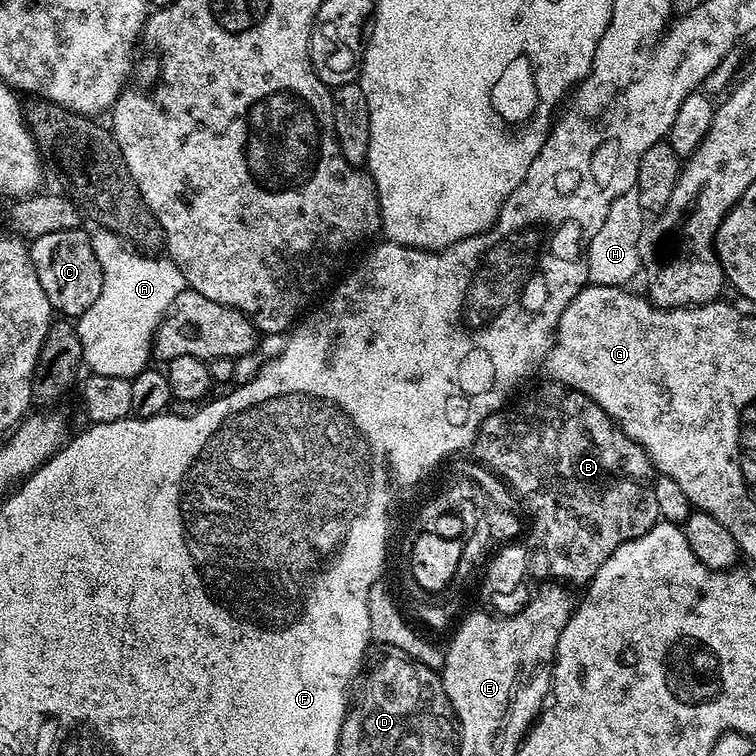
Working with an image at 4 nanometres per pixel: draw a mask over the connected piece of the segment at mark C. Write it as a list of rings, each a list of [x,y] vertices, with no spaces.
[[[83,227],[58,230],[54,234],[42,234],[42,238],[31,241],[32,265],[46,290],[46,298],[61,317],[77,318],[90,309],[102,291],[102,267],[95,257],[92,237]]]

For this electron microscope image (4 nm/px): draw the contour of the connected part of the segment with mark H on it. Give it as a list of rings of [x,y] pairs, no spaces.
[[[626,190],[614,202],[610,202],[610,210],[606,210],[606,222],[594,234],[588,243],[586,255],[583,257],[585,266],[588,267],[588,284],[610,286],[611,288],[624,288],[641,271],[640,242],[646,232],[646,213],[642,202],[638,202],[638,190]]]

